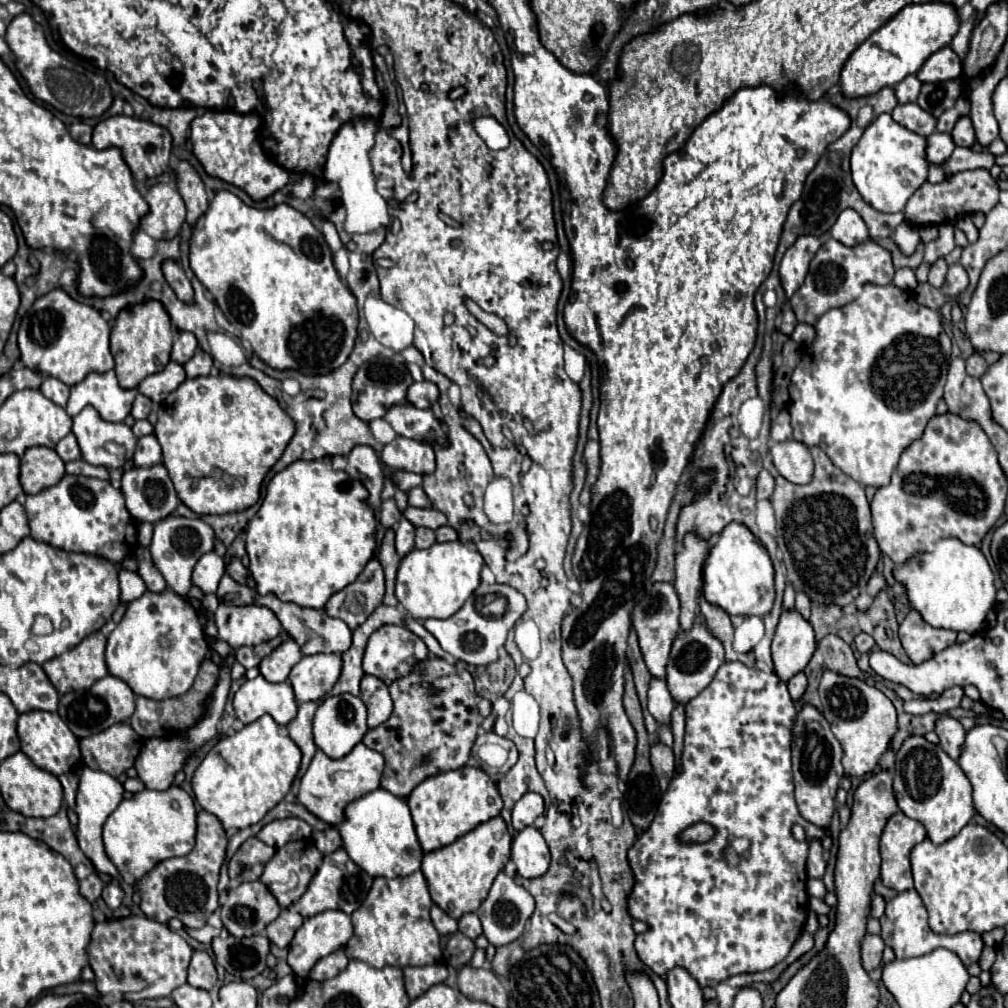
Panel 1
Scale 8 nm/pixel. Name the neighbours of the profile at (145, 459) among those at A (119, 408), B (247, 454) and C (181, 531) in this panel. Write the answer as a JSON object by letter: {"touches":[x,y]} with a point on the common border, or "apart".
{"A":"apart","B":{"touches":[159,444]},"C":"apart"}

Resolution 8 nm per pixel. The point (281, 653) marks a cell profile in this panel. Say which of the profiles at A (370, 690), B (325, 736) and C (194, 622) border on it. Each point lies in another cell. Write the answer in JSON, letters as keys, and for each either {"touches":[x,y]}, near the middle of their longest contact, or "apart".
{"A":"apart","B":"apart","C":"apart"}

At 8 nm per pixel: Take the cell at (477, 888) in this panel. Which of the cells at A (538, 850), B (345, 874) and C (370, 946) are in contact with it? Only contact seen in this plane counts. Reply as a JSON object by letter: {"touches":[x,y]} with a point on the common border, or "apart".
{"A":{"touches":[510,847]},"B":"apart","C":{"touches":[427,885]}}

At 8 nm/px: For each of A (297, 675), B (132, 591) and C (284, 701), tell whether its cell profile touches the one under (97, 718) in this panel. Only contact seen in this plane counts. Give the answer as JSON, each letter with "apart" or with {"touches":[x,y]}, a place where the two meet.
{"A":"apart","B":"apart","C":"apart"}

